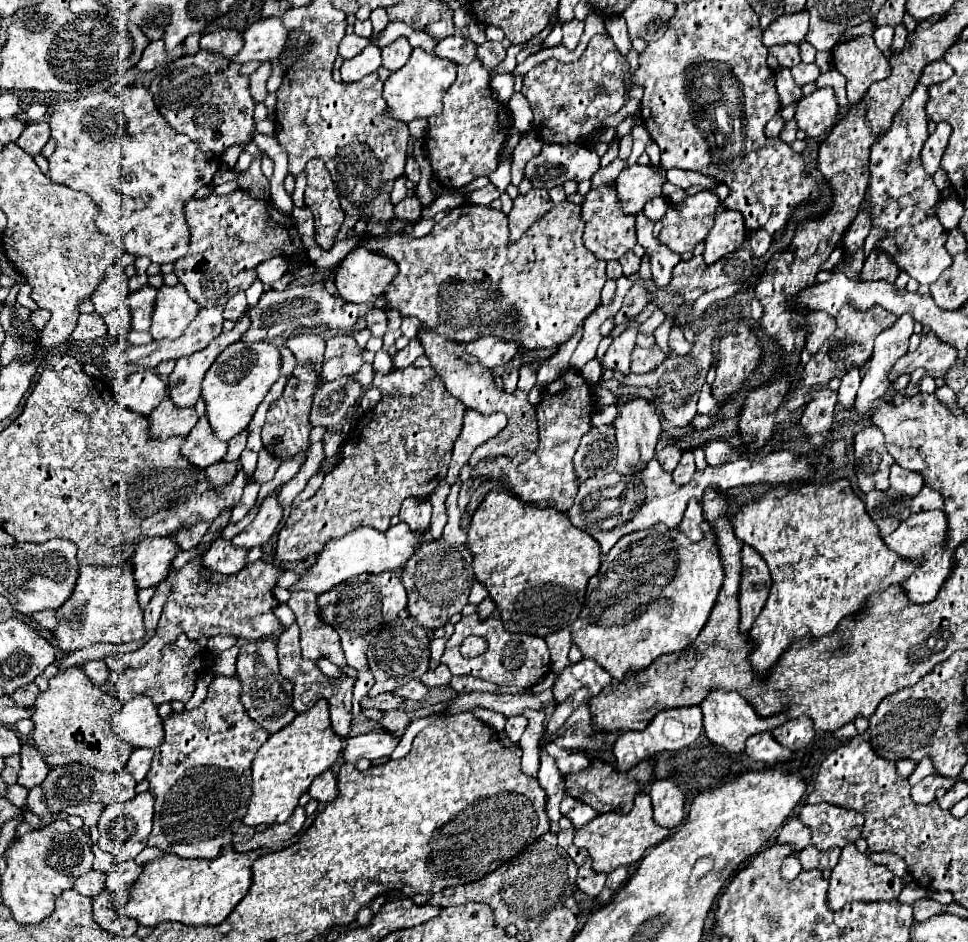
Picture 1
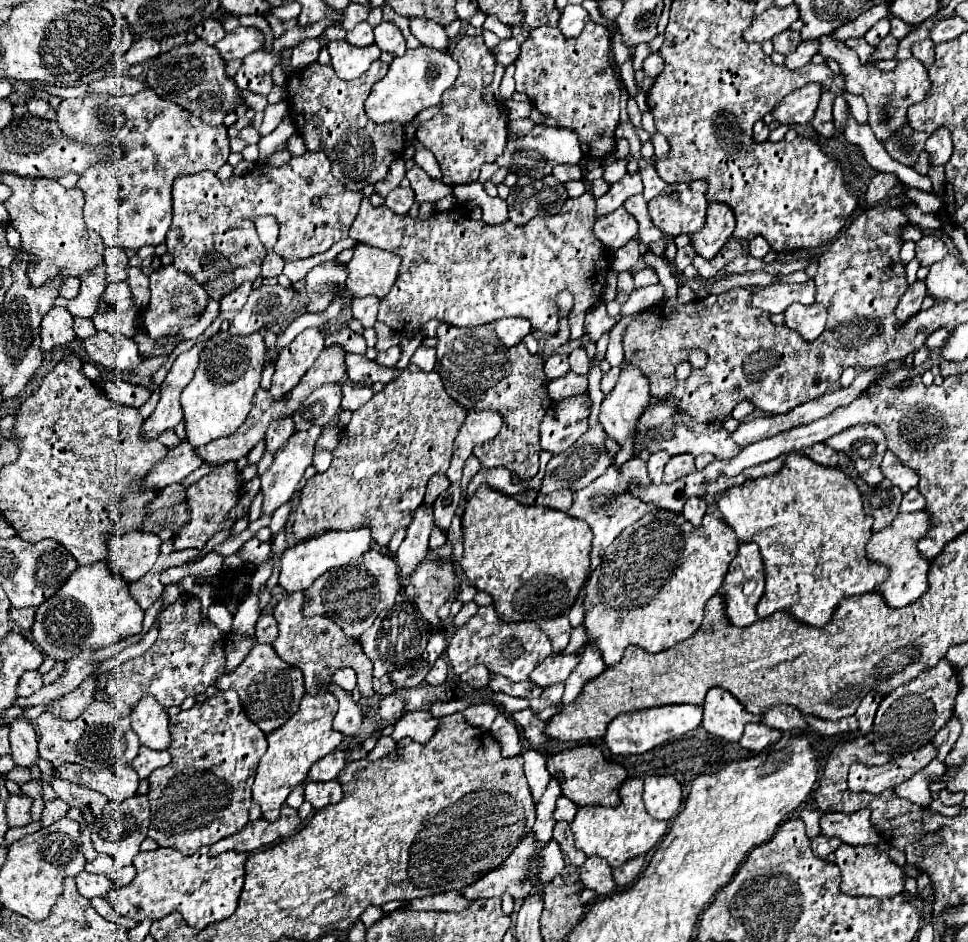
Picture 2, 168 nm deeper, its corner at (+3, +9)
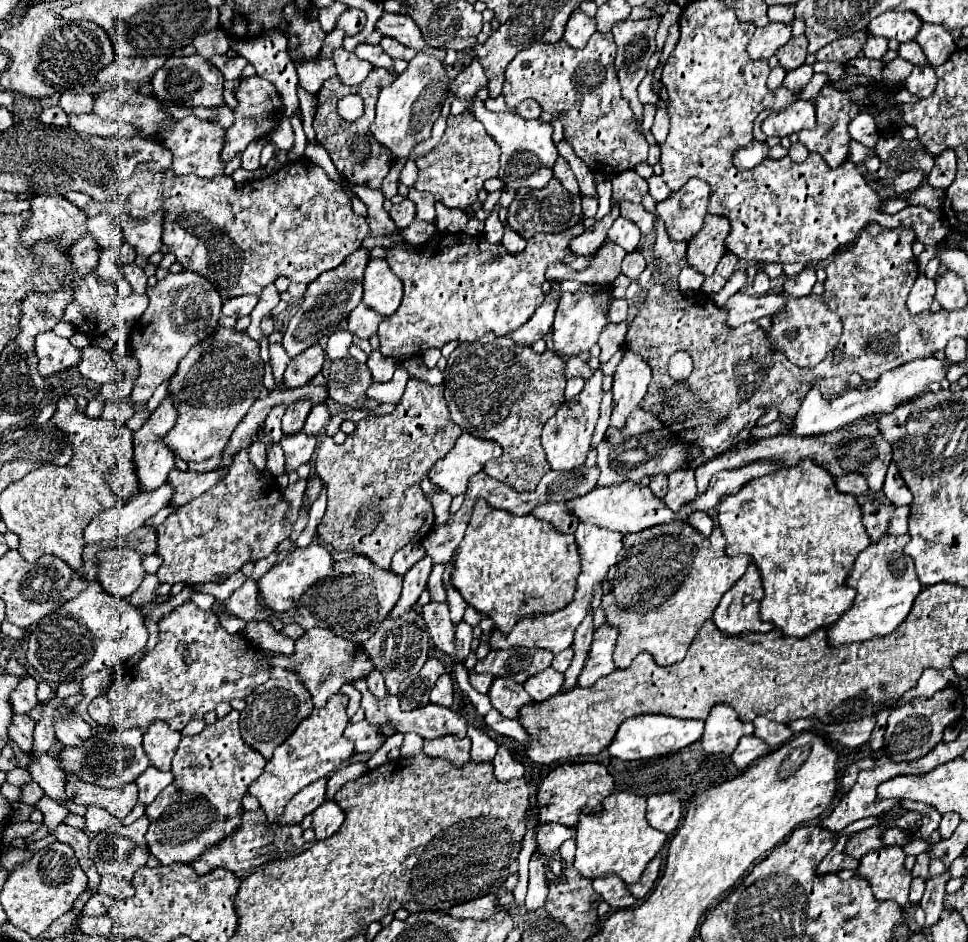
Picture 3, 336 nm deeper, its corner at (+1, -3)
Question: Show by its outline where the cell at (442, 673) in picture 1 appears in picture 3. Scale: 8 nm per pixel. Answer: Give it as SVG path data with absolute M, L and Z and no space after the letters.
M442 674L432 692L430 692L430 702L432 704L438 704L438 706L450 706L452 704L452 694L454 694L454 684L452 684L452 678L448 674Z

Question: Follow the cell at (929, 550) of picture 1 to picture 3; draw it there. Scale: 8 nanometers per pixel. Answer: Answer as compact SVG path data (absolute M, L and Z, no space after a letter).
M886 534L880 542L870 544L854 562L850 570L848 584L856 590L854 606L842 614L842 618L828 628L828 642L832 646L862 642L876 636L890 634L896 626L900 626L912 610L916 596L922 590L922 584L916 578L914 562L904 554L904 546L910 542L910 534L894 536Z

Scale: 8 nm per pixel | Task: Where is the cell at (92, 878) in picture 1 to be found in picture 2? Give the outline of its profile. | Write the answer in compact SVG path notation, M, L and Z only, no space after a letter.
M80 872L76 876L76 884L78 884L78 892L84 898L94 898L94 896L104 896L112 882L106 876L98 876L98 874L88 874L88 872Z

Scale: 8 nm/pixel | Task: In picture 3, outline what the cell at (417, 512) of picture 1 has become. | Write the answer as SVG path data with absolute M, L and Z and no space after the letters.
M424 556L420 558L406 574L404 574L404 588L402 588L402 596L396 602L396 606L392 608L390 616L400 616L402 612L410 610L412 604L418 602L422 590L426 588L428 582L428 574L432 572L432 558Z

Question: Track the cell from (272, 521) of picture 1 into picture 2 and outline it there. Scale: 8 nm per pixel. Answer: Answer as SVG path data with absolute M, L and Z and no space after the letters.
M310 426L310 430L304 432L294 432L290 442L286 442L286 446L282 446L282 450L278 450L278 454L274 454L274 462L272 466L260 476L262 480L262 494L264 494L264 506L262 506L262 516L264 514L272 514L274 510L278 510L282 504L286 504L294 492L298 482L304 476L304 470L312 464L312 454L314 454L314 444L320 436L320 426Z

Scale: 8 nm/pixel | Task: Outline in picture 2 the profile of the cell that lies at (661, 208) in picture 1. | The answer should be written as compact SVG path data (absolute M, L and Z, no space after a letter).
M652 164L644 166L640 170L640 176L642 176L642 182L644 182L644 198L646 200L652 200L654 196L658 196L664 188L666 188L666 182L656 174L656 168Z

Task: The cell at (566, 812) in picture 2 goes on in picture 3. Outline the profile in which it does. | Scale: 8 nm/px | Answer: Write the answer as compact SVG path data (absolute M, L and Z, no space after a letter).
M542 824L540 826L540 832L536 836L536 842L538 842L538 850L542 854L550 854L554 850L558 850L558 846L568 840L568 838L574 838L576 836L576 828L568 828L564 824Z

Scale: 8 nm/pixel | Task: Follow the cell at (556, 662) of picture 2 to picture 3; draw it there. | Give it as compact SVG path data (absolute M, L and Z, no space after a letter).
M548 668L524 682L524 690L530 694L534 702L544 702L560 692L560 686L564 682L564 674Z

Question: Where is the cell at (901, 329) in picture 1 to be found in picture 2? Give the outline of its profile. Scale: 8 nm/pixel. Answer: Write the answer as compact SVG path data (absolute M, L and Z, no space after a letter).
M916 280L914 284L910 284L908 290L904 292L904 296L902 296L900 302L898 302L896 318L898 318L900 322L904 322L904 320L908 320L910 316L914 316L914 314L920 310L922 300L926 298L926 294L928 294L928 292L926 292L924 280Z

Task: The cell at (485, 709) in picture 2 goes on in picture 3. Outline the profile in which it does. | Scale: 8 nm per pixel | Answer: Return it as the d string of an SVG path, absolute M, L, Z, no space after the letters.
M444 734L434 740L424 740L424 754L428 756L440 756L450 762L456 762L462 766L464 762L470 760L470 738L458 738L454 734Z

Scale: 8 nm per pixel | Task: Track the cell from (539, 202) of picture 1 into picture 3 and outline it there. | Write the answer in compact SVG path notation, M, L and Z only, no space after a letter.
M552 178L544 188L532 190L532 188L520 188L516 192L514 202L508 208L506 222L514 232L518 232L522 238L532 238L538 232L564 232L572 228L576 222L582 220L580 210L580 196L566 192L566 188L560 184L560 180Z

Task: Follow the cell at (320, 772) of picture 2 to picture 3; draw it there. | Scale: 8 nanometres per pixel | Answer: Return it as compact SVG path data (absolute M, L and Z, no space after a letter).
M318 778L316 782L308 784L304 790L300 790L300 794L296 794L288 802L284 814L280 816L280 822L292 822L292 824L298 822L300 824L306 814L314 812L326 800L326 782L328 782L328 778Z

